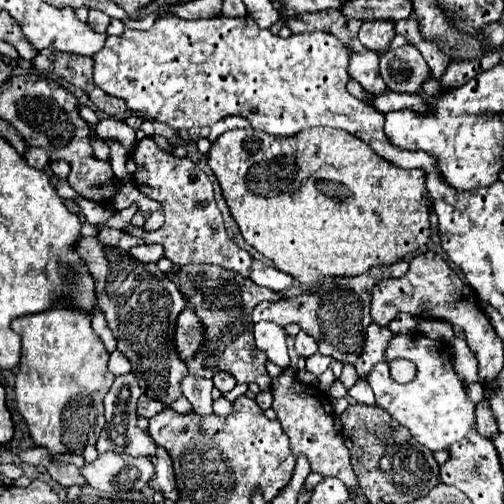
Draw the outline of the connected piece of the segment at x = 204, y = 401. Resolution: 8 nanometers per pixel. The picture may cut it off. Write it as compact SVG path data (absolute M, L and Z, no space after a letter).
M187 375L181 381L183 395L189 399L189 403L193 405L193 411L199 413L199 415L213 413L213 409L211 409L211 401L213 401L211 399L211 389L213 389L213 381L211 379Z

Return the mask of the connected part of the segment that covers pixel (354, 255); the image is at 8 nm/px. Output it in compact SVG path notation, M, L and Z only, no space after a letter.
M253 127L247 129L231 129L227 133L223 133L213 145L211 151L207 155L207 163L213 169L213 173L217 175L217 181L223 189L223 197L231 209L233 219L237 221L243 239L253 245L261 255L265 255L267 259L271 259L275 263L275 267L283 273L289 273L293 279L301 281L301 283L317 283L323 277L355 277L363 271L367 271L373 265L389 265L399 261L401 257L413 253L419 247L425 247L427 239L429 239L429 199L427 199L427 191L425 191L425 175L419 169L401 169L395 167L391 163L387 163L383 157L379 157L367 143L363 143L361 139L353 137L347 131L331 131L325 127L313 127L307 131L301 131L299 135L291 137L291 139L275 139L273 135L267 135L265 131L255 131Z

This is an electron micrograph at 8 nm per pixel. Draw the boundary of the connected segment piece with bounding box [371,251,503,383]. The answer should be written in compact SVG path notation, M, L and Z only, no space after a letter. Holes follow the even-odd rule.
M433 251L421 253L411 259L409 271L399 279L381 279L373 287L371 319L377 325L389 325L397 313L411 313L423 319L445 319L451 325L459 325L465 331L465 339L479 363L479 383L495 379L503 367L503 341L495 335L487 315L483 313L479 299L471 287L461 283L459 275ZM441 313L441 317L439 317Z

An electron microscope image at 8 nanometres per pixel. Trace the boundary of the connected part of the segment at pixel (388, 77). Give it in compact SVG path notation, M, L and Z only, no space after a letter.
M403 45L381 55L381 77L391 91L417 93L431 75L415 45Z

